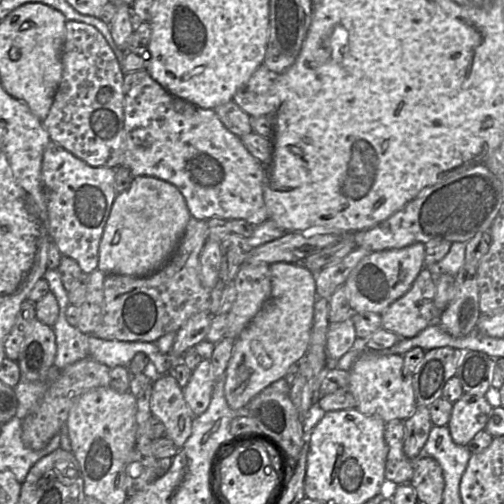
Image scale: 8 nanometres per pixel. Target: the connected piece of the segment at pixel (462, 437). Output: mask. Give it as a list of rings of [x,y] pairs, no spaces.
[[[467,393],[453,404],[448,422],[451,437],[458,445],[467,446],[473,437],[484,430],[495,406],[495,394],[476,396]]]

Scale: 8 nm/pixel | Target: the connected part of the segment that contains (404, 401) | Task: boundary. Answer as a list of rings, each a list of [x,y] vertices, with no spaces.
[[[364,351],[349,370],[349,389],[356,400],[356,409],[366,415],[379,416],[385,422],[405,421],[418,406],[413,389],[413,375],[407,370],[402,355],[375,355]]]

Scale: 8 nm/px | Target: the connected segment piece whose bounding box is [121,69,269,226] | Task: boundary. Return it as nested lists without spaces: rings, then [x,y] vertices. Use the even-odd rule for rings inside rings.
[[[147,69],[125,74],[123,81],[124,94],[124,122],[125,122],[125,153],[123,153],[123,163],[131,171],[134,177],[152,176],[173,184],[185,198],[187,208],[192,217],[197,220],[209,220],[211,218],[221,218],[225,220],[243,219],[248,223],[257,226],[269,219],[268,212],[263,198],[263,183],[265,178],[265,166],[254,158],[239,137],[231,133],[221,123],[213,110],[202,109],[190,102],[172,95],[157,81],[155,81]]]

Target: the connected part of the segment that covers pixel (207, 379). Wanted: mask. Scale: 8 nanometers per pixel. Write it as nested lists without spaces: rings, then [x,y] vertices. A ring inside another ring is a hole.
[[[202,359],[182,388],[184,400],[194,416],[203,414],[208,408],[215,383],[210,361]]]

